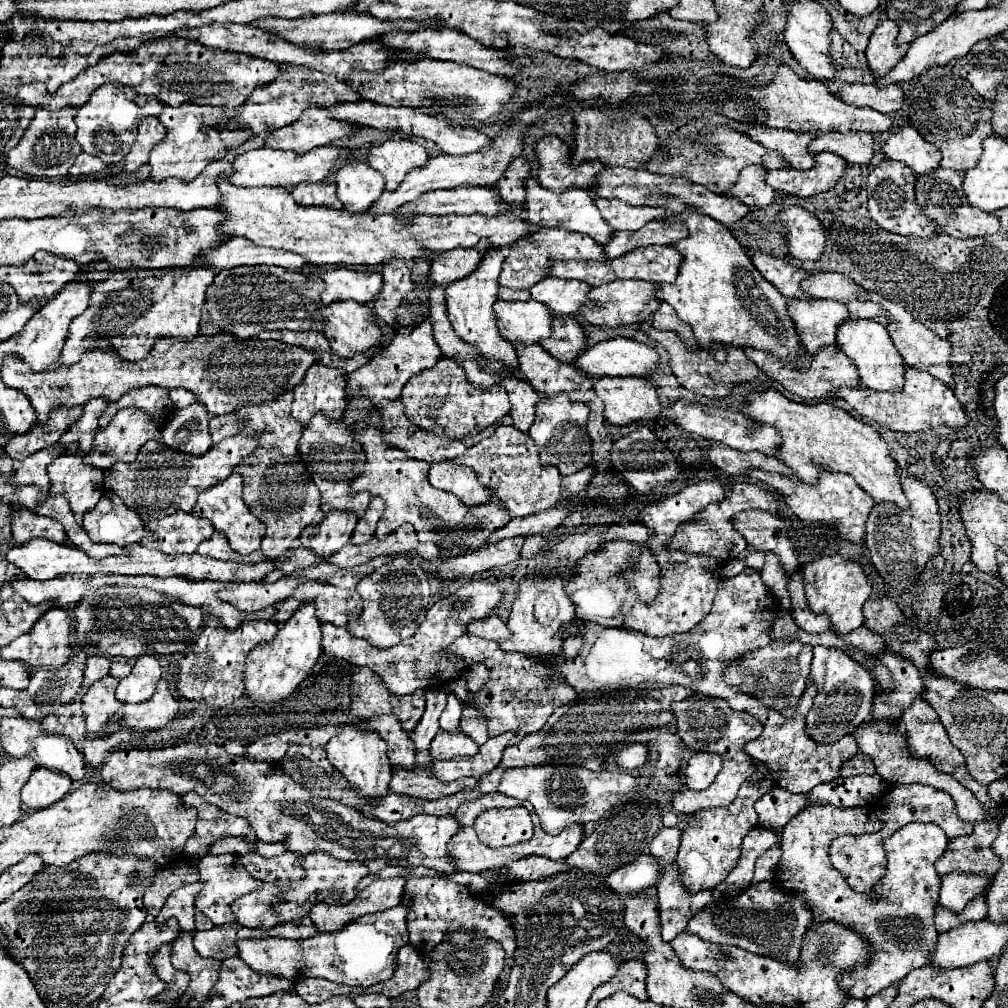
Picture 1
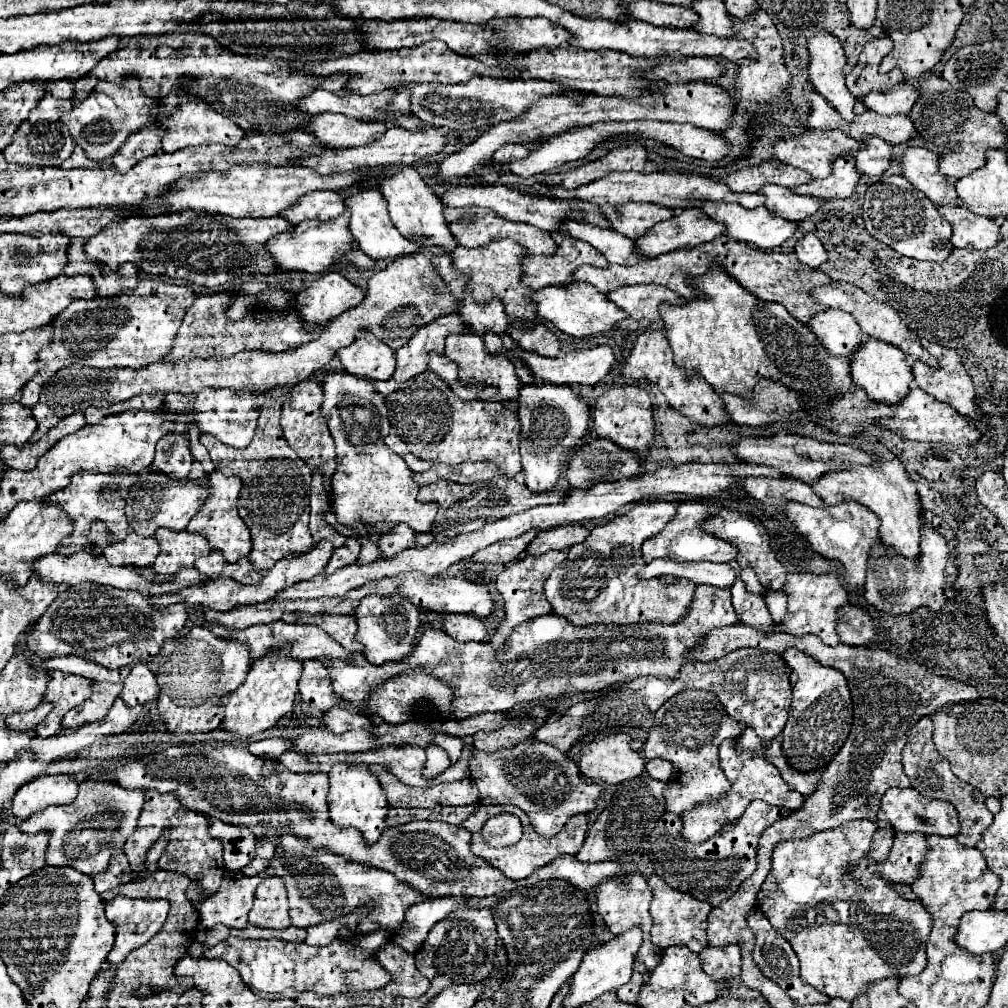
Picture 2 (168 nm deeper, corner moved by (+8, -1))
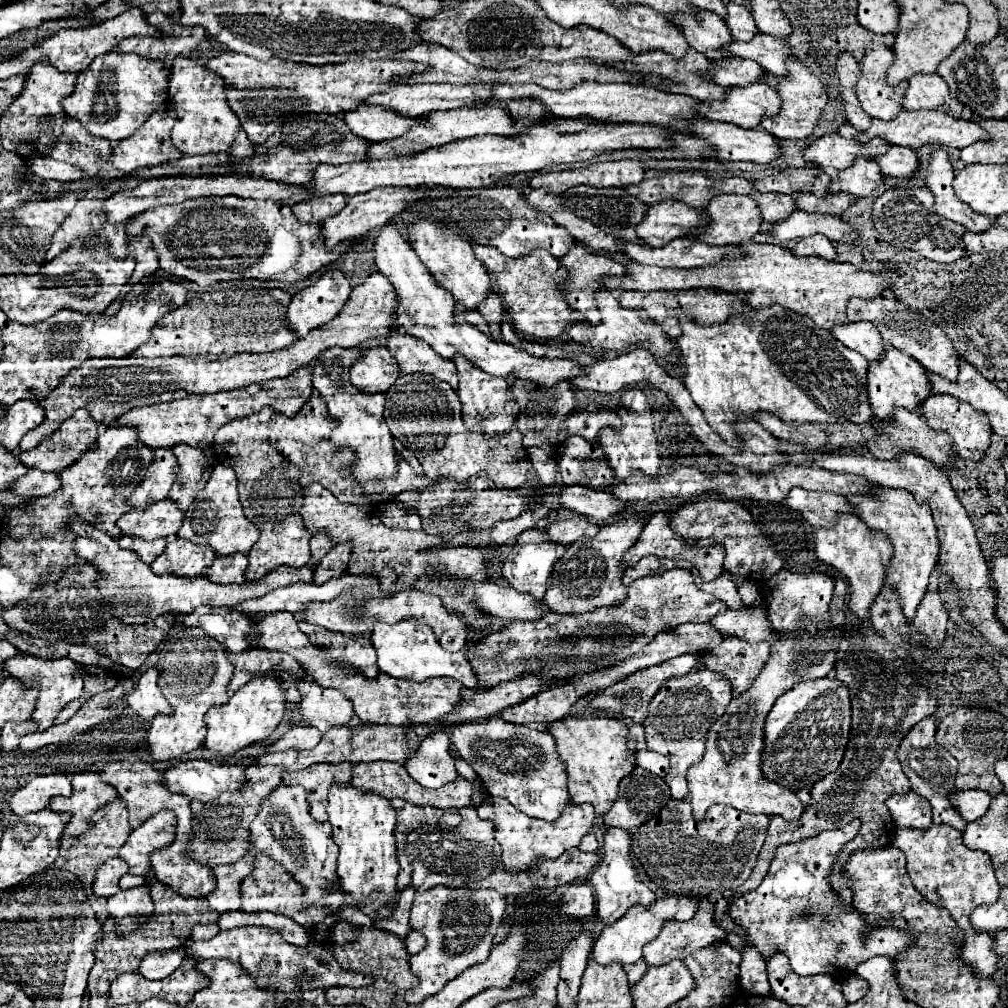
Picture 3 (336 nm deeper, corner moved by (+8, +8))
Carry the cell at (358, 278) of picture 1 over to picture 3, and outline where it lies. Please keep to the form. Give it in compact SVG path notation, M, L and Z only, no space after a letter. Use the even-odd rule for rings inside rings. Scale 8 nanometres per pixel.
M327 271L311 287L299 291L287 307L287 327L301 339L311 329L329 323L349 299L351 285L341 271Z

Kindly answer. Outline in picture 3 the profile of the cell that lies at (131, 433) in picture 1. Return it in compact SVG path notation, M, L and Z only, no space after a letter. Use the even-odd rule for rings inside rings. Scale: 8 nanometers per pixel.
M299 367L295 373L283 379L271 379L263 383L255 383L249 387L233 389L233 391L219 391L219 393L209 393L209 395L187 395L185 399L171 401L171 403L157 403L149 407L139 407L131 409L113 425L127 425L135 427L139 431L139 439L151 447L173 447L175 443L185 443L189 447L199 447L207 449L213 443L213 435L219 427L233 419L243 419L253 415L255 411L261 411L263 407L271 407L275 413L281 415L295 415L307 399L313 395L313 385L311 385L311 367Z

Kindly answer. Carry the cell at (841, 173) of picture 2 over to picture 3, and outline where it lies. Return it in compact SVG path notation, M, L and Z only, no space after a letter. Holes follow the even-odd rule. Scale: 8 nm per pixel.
M857 159L853 167L839 171L831 181L829 193L851 193L855 197L869 197L885 181L883 171L871 159Z

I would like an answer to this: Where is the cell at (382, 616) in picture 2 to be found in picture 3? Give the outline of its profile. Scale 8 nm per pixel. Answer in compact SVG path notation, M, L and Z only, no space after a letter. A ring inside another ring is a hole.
M413 619L389 625L389 623L375 623L375 631L371 635L371 643L377 649L377 665L381 669L381 673L387 673L391 677L399 677L399 679L411 679L411 681L425 681L429 677L451 677L459 683L463 683L463 687L467 689L477 689L477 677L473 673L473 667L469 663L469 657L463 651L457 653L449 653L445 651L433 631L429 627L423 627L419 623L415 623Z

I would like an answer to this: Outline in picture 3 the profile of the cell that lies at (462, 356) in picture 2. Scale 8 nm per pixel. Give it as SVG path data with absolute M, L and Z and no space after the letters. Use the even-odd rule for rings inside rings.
M457 357L453 363L457 365L457 373L459 373L457 395L463 405L463 419L465 419L467 429L469 431L483 431L483 435L487 435L489 439L493 435L505 435L507 431L511 431L515 417L519 413L519 405L515 401L509 401L509 391L513 387L515 377L507 375L503 379L503 377L487 375L479 367L471 365L467 359L461 359L461 357Z

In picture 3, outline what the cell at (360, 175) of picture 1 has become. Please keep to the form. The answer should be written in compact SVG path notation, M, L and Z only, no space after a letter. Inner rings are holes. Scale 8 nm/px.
M385 225L381 229L379 237L375 239L373 253L375 253L375 263L377 263L379 271L393 283L393 287L397 289L397 295L399 295L397 325L403 327L409 335L423 339L443 359L453 361L457 355L463 355L469 363L473 363L475 367L483 369L489 375L505 377L505 375L513 373L517 379L533 381L533 383L539 383L545 387L551 387L563 379L571 379L581 373L581 367L575 361L537 359L525 351L519 351L513 345L497 343L497 341L489 339L485 333L481 333L467 321L455 321L453 319L455 299L453 299L451 291L439 287L439 283L435 283L433 275L427 271L427 267L423 267L421 259L415 255L413 247L401 237L397 227Z

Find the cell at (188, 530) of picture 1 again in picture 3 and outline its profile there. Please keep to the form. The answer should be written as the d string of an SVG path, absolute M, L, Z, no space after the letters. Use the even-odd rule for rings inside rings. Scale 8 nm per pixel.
M173 537L167 549L151 563L155 575L179 575L179 577L199 577L207 575L205 569L211 567L215 551L207 545L195 545L191 541Z

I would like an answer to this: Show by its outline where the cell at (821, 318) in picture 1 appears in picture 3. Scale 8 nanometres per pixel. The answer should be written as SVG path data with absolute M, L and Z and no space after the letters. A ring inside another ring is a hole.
M869 321L835 325L831 333L833 333L833 337L839 339L845 347L861 353L869 363L883 357L885 343L883 343L879 331L877 331Z

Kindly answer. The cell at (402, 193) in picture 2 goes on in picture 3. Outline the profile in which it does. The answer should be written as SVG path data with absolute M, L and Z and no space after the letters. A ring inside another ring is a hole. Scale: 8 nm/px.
M417 219L407 229L409 229L409 237L411 237L411 245L413 245L415 253L419 255L423 265L431 271L431 275L435 275L435 281L441 287L449 289L453 293L453 297L459 303L463 303L467 309L475 309L479 305L479 301L483 301L487 297L487 293L491 291L493 281L491 281L489 273L485 271L483 263L475 257L471 245L467 241L463 241L461 237L453 235L451 229L439 225L431 219Z

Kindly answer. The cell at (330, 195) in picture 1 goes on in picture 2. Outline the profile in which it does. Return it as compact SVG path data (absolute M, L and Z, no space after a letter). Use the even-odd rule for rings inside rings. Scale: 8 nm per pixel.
M323 190L301 196L295 204L291 204L291 208L287 208L287 212L283 212L283 216L291 224L299 224L303 220L331 220L343 210L343 198L333 190Z

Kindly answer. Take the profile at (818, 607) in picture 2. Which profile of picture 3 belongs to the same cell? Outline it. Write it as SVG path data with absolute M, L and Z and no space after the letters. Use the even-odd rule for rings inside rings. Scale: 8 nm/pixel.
M781 569L763 583L761 595L767 595L763 599L767 619L771 629L781 635L781 641L771 645L771 655L751 687L743 695L733 697L723 717L719 717L713 727L709 727L705 755L687 771L695 819L703 819L707 809L715 803L731 805L745 813L763 813L769 817L781 815L789 821L797 821L803 813L803 805L793 791L767 781L761 773L763 723L779 695L803 679L827 677L827 673L839 661L839 643L843 633L835 629L829 619L833 579L825 573L799 575Z

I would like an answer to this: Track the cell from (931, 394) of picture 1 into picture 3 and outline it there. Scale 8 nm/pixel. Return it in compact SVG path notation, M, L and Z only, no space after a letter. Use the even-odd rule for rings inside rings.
M931 395L921 407L919 413L927 419L927 423L941 433L951 435L951 443L955 447L955 451L963 457L963 459L971 459L971 461L981 461L987 447L989 447L989 437L991 437L991 423L987 419L987 415L983 415L981 411L975 411L971 405L951 397L951 395Z

